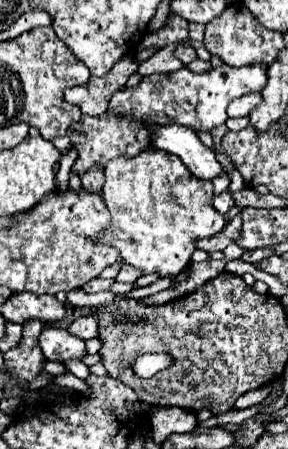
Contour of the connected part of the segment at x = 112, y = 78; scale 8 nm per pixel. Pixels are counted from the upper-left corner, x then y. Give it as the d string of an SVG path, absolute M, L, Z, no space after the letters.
M124 55L104 77L90 77L88 83L80 87L68 87L64 91L66 101L78 105L84 115L102 115L108 109L110 97L126 85L136 69L136 61L130 55Z

